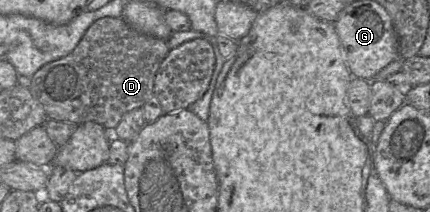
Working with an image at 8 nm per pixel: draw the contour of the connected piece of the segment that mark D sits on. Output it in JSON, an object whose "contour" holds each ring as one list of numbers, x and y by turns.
{"contour":[[103,17,87,29,69,55,42,66,31,78,29,90,41,103,48,119,76,125,95,122,108,130,112,139,113,130,123,116,142,107,154,94,156,73,169,51,168,40,140,33,121,17]]}

